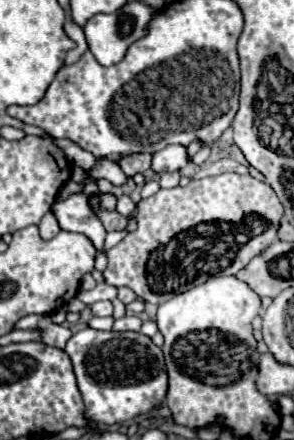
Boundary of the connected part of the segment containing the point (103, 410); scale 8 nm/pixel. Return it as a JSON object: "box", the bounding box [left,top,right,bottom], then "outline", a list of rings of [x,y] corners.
{"box":[65,328,167,424],"outline":[[[83,328],[69,338],[65,352],[73,362],[87,414],[97,424],[123,424],[139,414],[151,412],[165,400],[167,370],[163,352],[141,332]]]}

